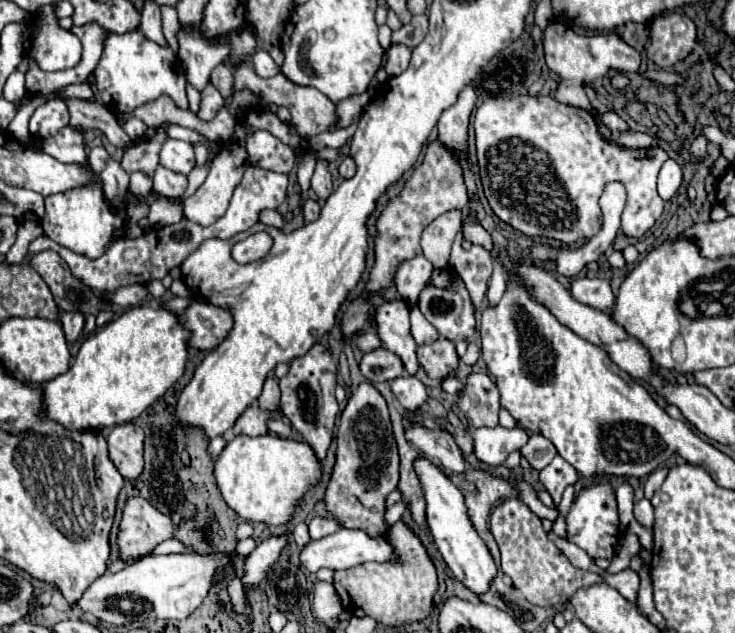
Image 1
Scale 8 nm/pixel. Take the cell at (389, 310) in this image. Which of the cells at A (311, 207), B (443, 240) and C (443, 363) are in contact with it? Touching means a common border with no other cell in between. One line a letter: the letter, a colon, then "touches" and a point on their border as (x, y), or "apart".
A: apart
B: apart
C: touches (416, 357)

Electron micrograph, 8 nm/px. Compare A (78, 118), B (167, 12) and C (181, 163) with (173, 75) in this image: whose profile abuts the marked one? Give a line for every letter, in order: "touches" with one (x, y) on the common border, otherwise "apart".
A: touches (105, 106)
B: touches (172, 48)
C: apart

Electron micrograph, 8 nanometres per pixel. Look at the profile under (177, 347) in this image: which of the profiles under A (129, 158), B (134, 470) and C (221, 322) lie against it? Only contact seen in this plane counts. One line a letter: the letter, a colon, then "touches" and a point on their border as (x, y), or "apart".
A: apart
B: touches (120, 424)
C: touches (184, 328)

